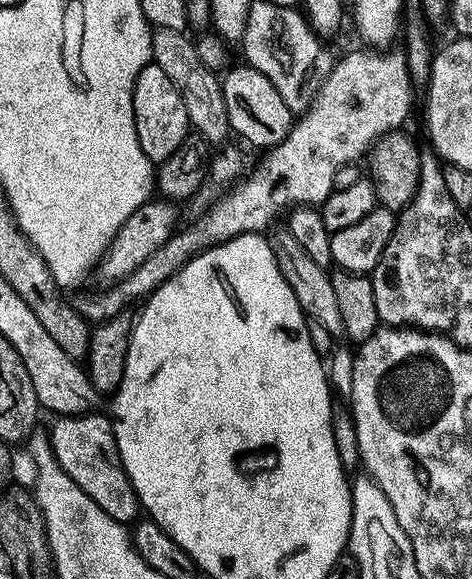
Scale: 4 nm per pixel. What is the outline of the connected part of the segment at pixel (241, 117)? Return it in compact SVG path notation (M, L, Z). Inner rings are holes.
M248 64L241 65L227 69L221 79L222 95L228 112L230 129L235 135L239 134L244 141L251 142L254 146L269 148L280 144L284 136L288 136L290 127L294 125L295 115L290 113L288 104L284 104L280 92L276 92L276 84L272 84L272 80L264 76L264 72Z

